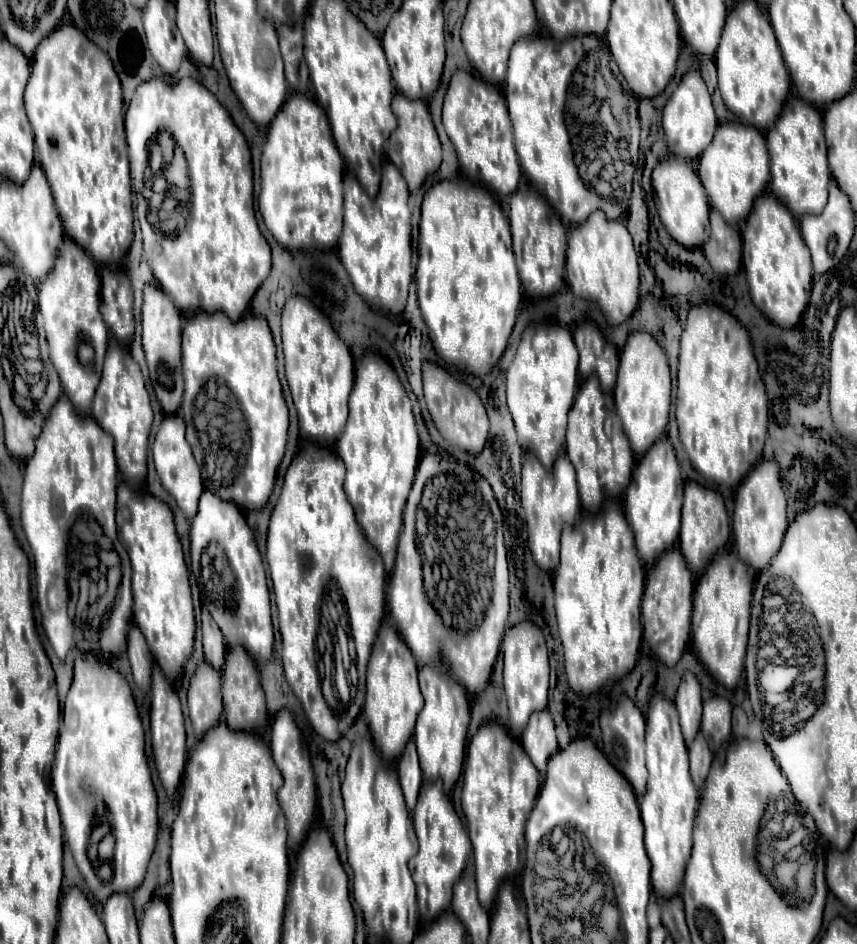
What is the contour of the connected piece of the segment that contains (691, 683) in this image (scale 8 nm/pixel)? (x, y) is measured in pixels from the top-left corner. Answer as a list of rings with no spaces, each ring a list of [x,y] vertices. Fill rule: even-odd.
[[[685,672],[683,680],[679,684],[679,690],[677,690],[675,704],[679,708],[685,742],[691,744],[691,740],[699,728],[699,722],[701,722],[701,682],[697,680],[697,676],[693,672]]]

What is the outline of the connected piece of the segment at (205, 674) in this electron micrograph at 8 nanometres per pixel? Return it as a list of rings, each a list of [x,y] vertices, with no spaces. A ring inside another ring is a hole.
[[[203,660],[189,684],[189,712],[197,738],[221,718],[221,672]]]

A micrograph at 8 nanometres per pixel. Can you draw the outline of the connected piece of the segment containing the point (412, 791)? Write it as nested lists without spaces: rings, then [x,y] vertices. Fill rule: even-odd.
[[[413,738],[407,742],[397,766],[399,766],[399,778],[401,778],[401,786],[403,786],[407,806],[409,806],[409,810],[413,810],[413,806],[417,802],[419,788],[423,784],[423,774],[421,774],[419,756],[417,756],[417,748],[415,748]]]

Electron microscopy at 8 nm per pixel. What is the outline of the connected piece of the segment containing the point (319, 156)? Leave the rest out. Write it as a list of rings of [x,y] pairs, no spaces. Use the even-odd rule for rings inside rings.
[[[291,92],[283,108],[271,122],[267,142],[261,156],[261,192],[259,210],[265,218],[271,234],[291,252],[305,248],[333,248],[339,240],[339,228],[343,224],[343,158],[337,150],[331,126],[323,108],[303,92]]]

